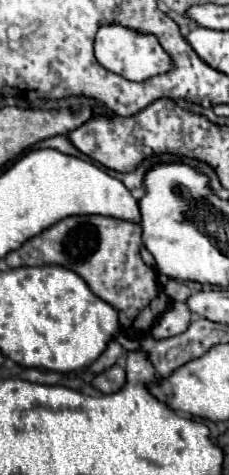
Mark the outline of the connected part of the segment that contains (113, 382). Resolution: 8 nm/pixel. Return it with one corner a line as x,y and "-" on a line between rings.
113,365
105,373
97,375
93,381
93,385
103,393
117,393
119,389
123,389
125,383
127,383
127,375
125,375
125,369
119,365

